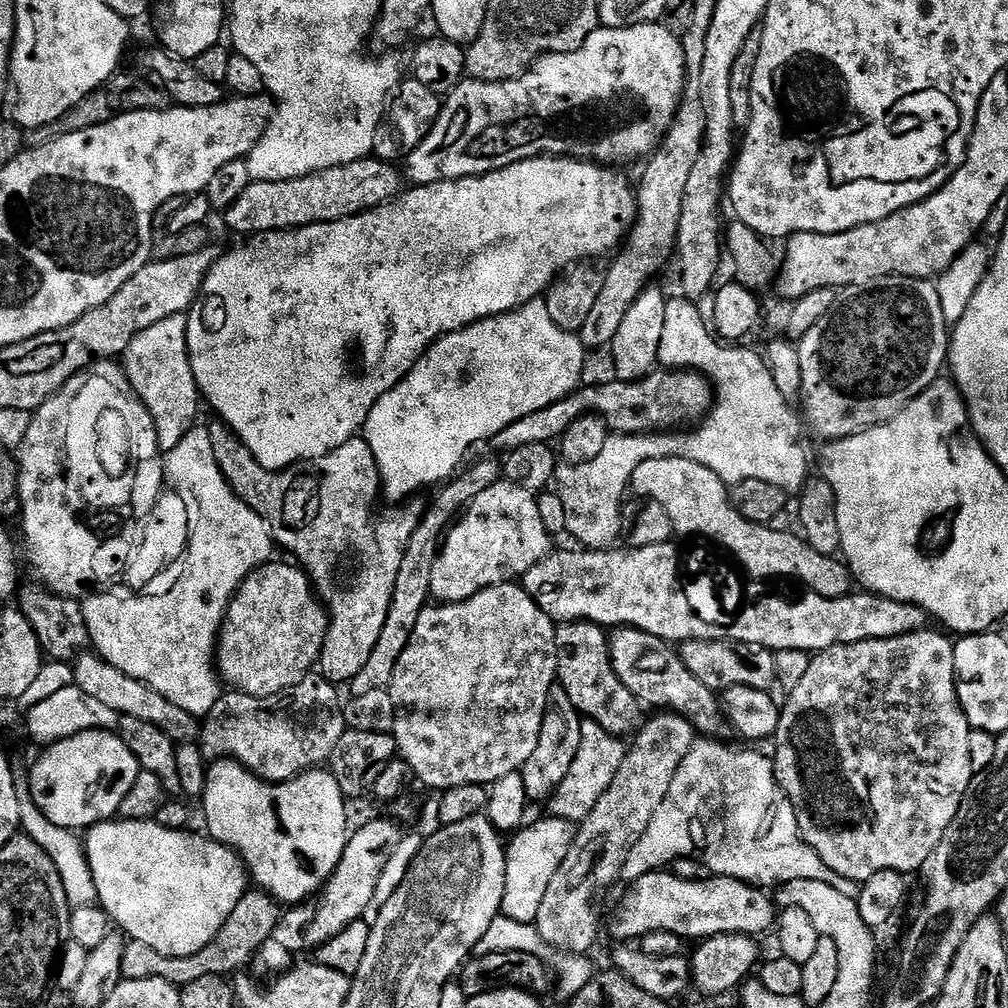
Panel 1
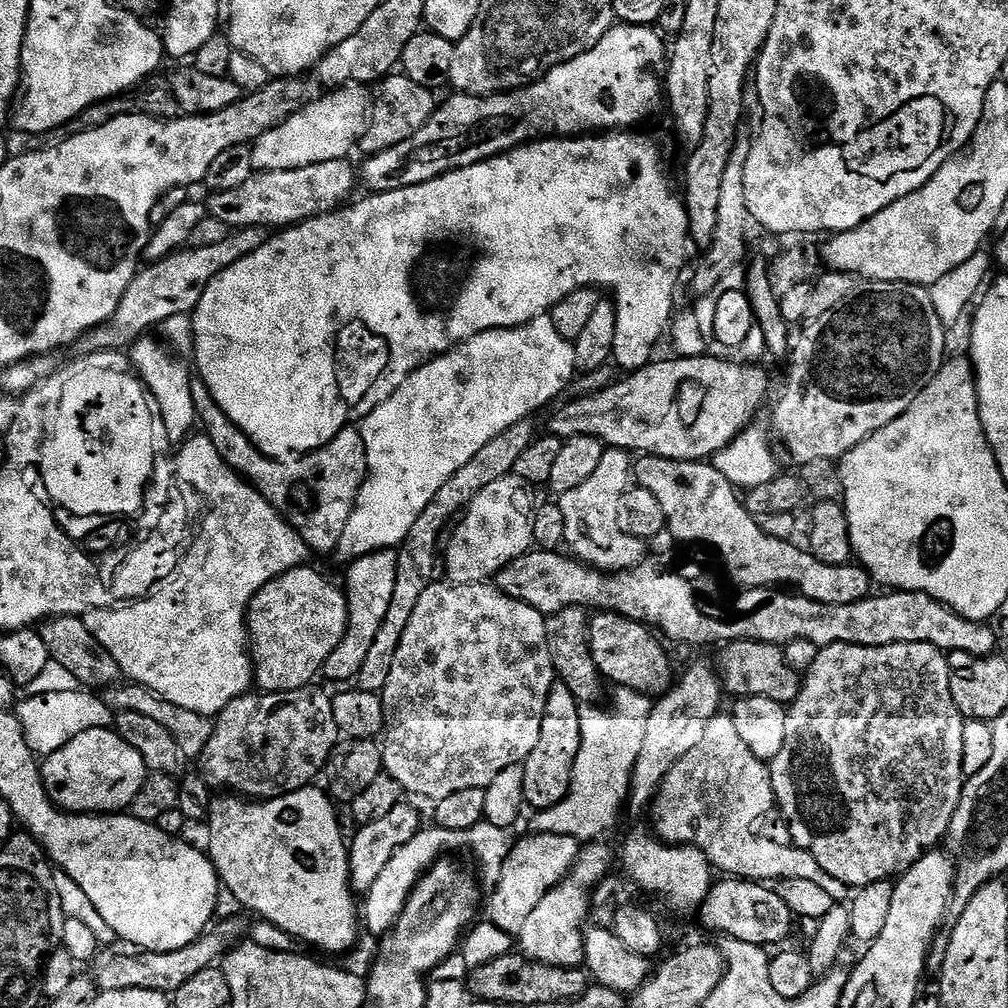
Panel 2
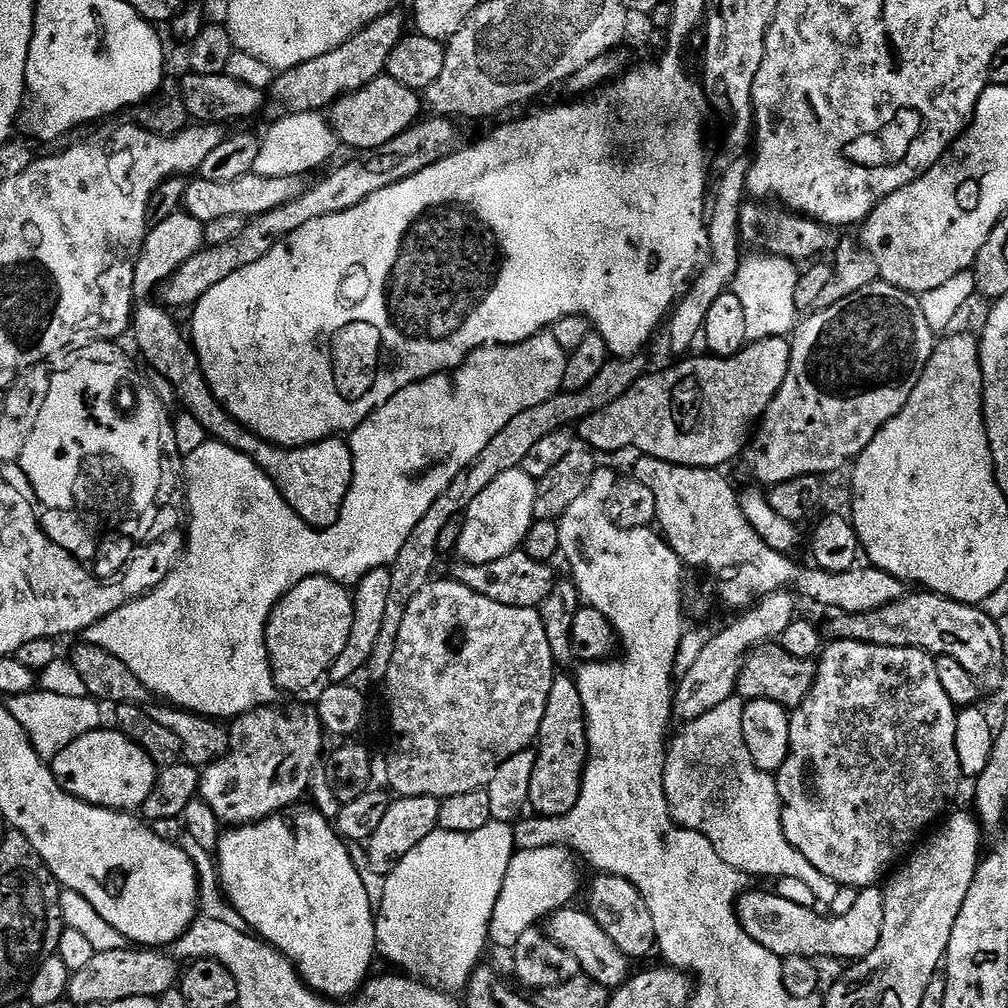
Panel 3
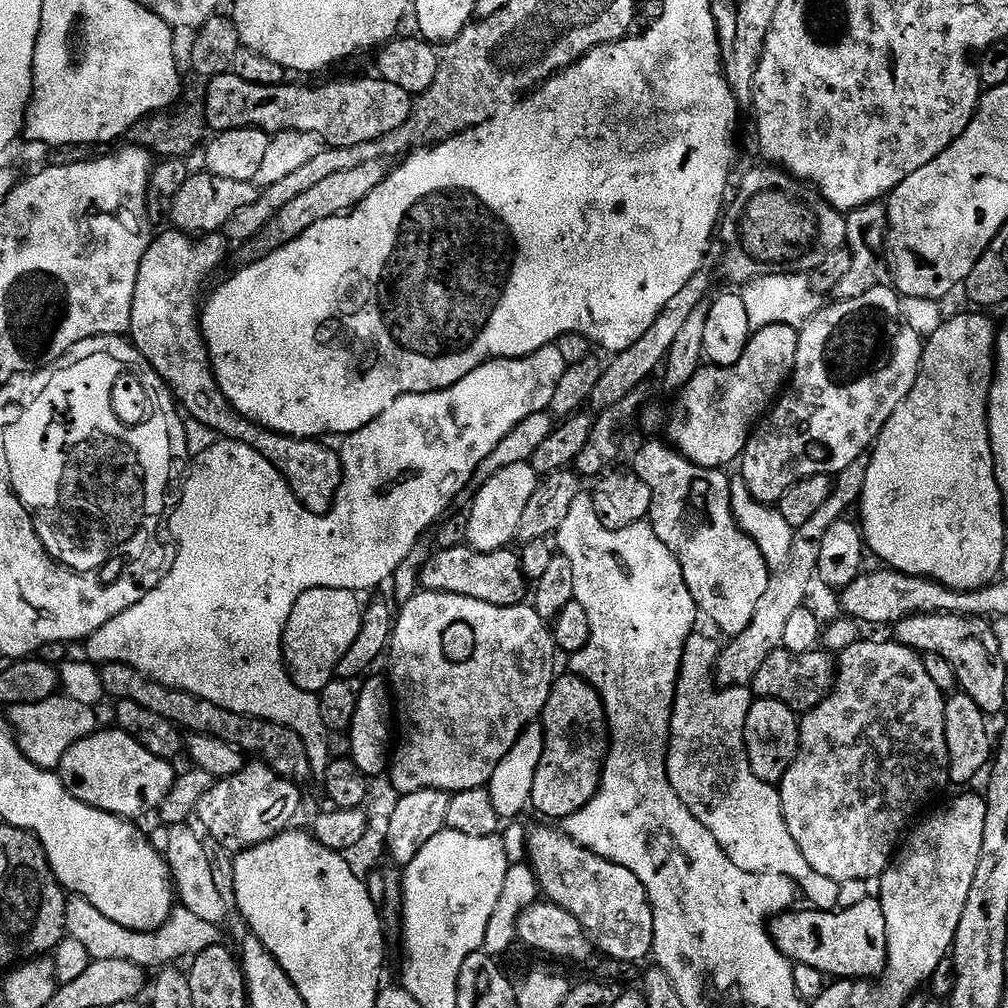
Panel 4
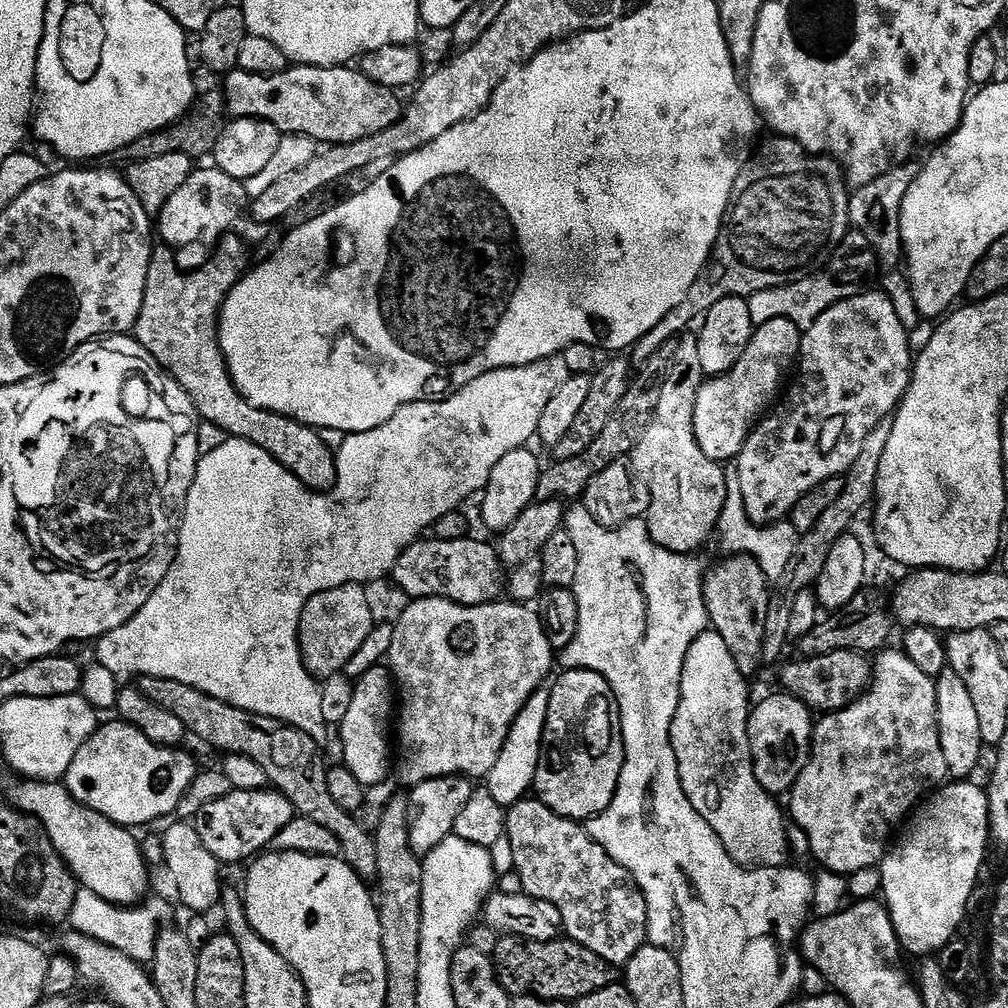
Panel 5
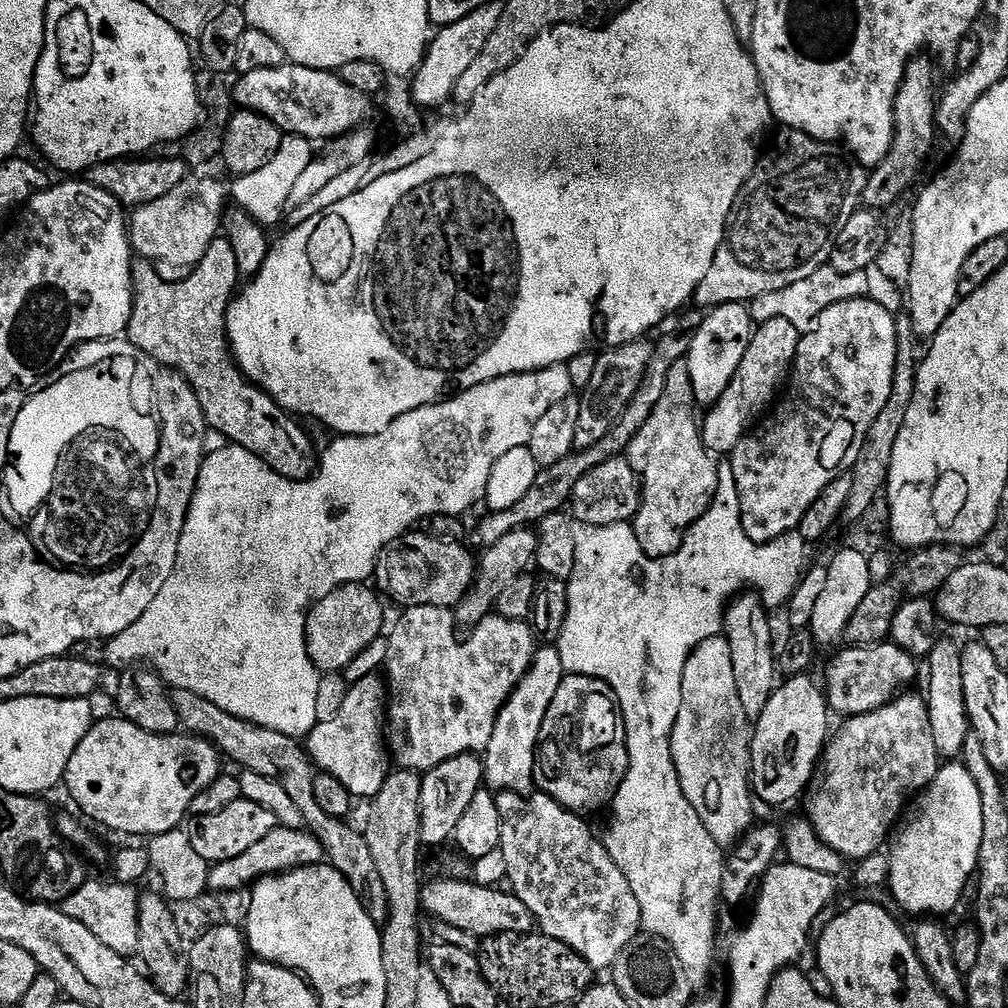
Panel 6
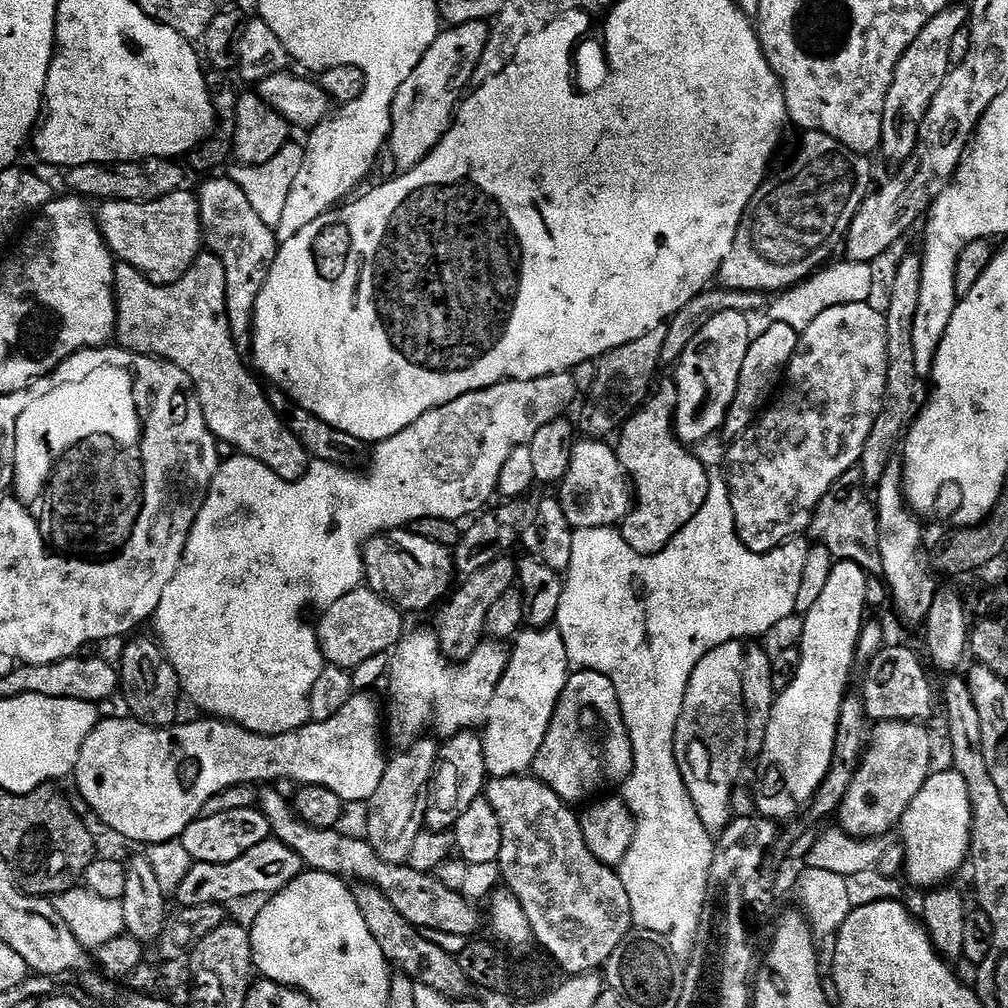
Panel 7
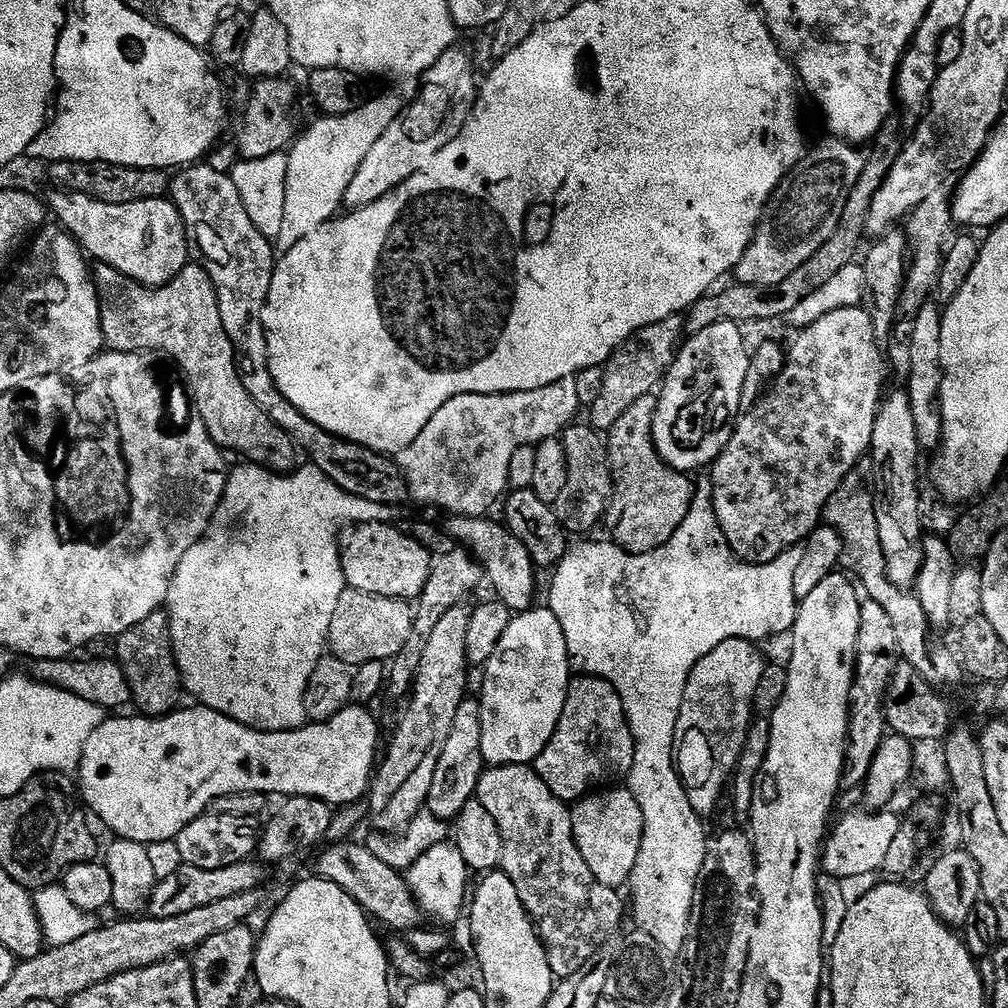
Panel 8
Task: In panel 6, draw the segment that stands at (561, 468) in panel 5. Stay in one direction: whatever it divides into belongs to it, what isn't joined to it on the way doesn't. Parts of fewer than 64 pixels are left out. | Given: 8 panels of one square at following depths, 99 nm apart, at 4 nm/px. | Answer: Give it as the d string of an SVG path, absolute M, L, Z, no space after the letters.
M700 310L691 311L685 311L679 317L681 318L680 324L684 328L678 329L677 332L668 332L660 341L658 339L655 341L650 366L642 378L642 386L638 386L630 406L626 406L622 418L618 418L610 434L604 435L599 442L594 442L594 446L573 450L566 458L562 458L562 462L554 462L554 466L539 469L534 478L534 486L530 486L530 491L518 501L517 505L510 506L510 510L484 514L480 525L472 532L472 540L477 544L477 549L483 550L494 546L494 542L502 539L502 534L510 534L510 530L539 525L542 518L561 511L571 501L574 486L578 486L578 482L582 482L582 478L586 478L586 474L590 474L594 466L602 466L602 462L621 459L627 453L630 442L638 434L638 430L646 426L650 414L654 414L654 406L658 406L659 400L662 399L662 390L666 390L670 370L687 357L688 348L692 344L693 330L702 326L705 313Z

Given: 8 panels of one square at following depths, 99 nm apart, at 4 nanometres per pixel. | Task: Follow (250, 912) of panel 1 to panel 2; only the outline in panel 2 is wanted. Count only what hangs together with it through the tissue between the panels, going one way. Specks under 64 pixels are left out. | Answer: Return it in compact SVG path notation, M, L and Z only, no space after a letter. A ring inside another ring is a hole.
M224 920L217 923L207 934L200 936L190 946L173 952L155 952L142 946L117 938L112 944L105 944L92 962L92 976L101 991L110 990L158 990L175 994L194 974L219 965L224 957L241 943L244 924L240 920ZM217 927L217 928L216 928ZM216 928L216 929L215 929ZM213 931L213 932L212 932ZM212 932L212 933L211 933Z

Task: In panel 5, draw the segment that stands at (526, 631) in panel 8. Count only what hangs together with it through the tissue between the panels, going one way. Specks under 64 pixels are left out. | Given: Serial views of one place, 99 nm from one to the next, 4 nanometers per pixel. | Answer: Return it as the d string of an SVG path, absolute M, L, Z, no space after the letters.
M542 687L530 697L526 706L522 706L498 758L494 762L494 770L490 770L490 774L486 778L486 786L490 790L490 794L494 794L494 802L511 806L517 804L519 800L525 799L533 791L549 702L550 691L547 687Z

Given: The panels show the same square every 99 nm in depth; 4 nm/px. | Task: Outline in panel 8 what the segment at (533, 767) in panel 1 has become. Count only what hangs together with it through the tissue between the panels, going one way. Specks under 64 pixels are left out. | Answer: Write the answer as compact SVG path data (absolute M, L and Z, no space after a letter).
M580 674L569 683L562 718L558 718L558 726L542 754L534 761L534 767L542 782L550 786L550 790L559 800L575 802L584 799L605 782L620 782L628 777L632 773L635 753L634 738L624 713L622 698L614 690L614 686L610 682L599 680L597 676Z

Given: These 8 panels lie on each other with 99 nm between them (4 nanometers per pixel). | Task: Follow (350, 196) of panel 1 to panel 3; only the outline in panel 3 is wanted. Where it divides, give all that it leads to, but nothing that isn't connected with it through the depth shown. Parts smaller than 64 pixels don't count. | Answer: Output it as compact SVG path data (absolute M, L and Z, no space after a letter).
M249 174L234 182L210 182L196 178L189 183L186 190L183 211L201 220L204 225L214 222L214 218L226 218L230 214L251 218L294 202L303 195L305 189L306 180L302 176L270 178Z

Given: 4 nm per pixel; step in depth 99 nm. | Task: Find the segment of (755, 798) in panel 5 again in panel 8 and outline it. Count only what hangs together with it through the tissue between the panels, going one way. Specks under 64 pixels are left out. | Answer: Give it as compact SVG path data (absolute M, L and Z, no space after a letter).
M730 638L722 642L722 646L710 650L710 654L706 654L706 658L702 658L698 666L694 666L686 682L686 694L676 727L676 769L680 771L680 781L688 789L690 806L694 806L694 810L704 818L708 818L715 810L724 783L727 780L729 783L733 779L736 764L746 746L748 729L754 723L752 699L754 690L758 690L758 682L762 682L762 674L766 667L766 659L764 660L763 654L756 648L759 647L751 640Z

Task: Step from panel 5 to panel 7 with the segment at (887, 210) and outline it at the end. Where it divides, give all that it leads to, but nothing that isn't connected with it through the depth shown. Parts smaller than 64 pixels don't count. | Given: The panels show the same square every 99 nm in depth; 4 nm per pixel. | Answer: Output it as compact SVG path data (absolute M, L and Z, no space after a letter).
M960 2L953 3L952 7L942 10L942 14L930 18L930 22L926 22L926 26L922 26L922 30L918 30L918 38L914 38L914 42L910 42L910 46L906 46L906 54L902 54L902 58L894 70L894 78L890 82L890 94L886 94L886 106L882 114L882 138L879 151L884 152L885 158L893 160L896 166L903 165L905 160L910 159L918 146L918 134L922 130L922 122L930 110L930 102L934 102L934 94L938 94L938 90L942 90L942 82L946 82L952 68L950 44L954 39L954 34L965 28L969 19L969 5L967 3L960 4Z

